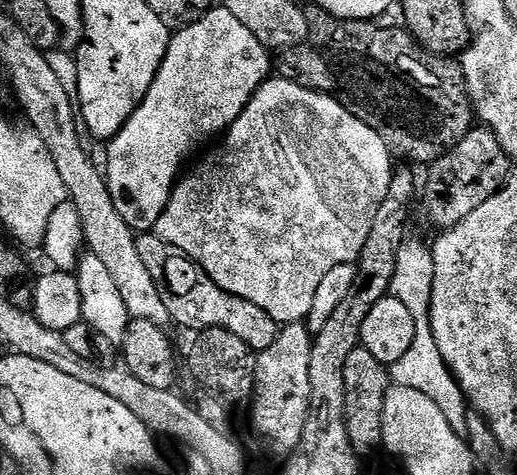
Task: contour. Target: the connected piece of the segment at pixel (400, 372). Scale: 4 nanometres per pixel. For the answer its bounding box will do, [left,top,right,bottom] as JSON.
[389,240,467,424]

